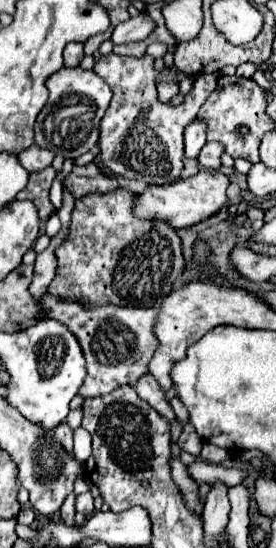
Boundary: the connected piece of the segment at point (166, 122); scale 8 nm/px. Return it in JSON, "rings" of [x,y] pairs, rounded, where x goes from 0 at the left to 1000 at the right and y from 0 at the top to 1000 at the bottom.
{"rings":[[[395,97],[344,115],[337,130],[373,141],[409,166],[402,192],[366,221],[359,268],[373,301],[402,308],[409,319],[547,338],[627,334],[649,327],[663,308],[663,239],[714,214],[714,203],[743,181],[772,170],[786,137],[721,137],[670,184],[641,195],[620,195],[569,184],[554,104],[540,100],[496,108]]]}

